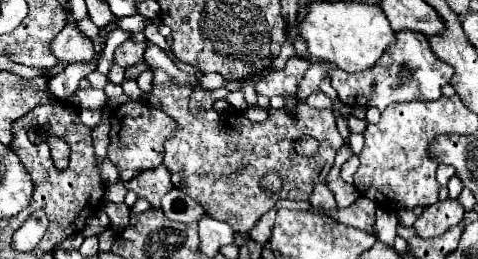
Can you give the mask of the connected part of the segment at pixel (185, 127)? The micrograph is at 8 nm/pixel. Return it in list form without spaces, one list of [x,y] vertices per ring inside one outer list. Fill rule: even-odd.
[[[154,70],[154,86],[148,104],[160,108],[178,124],[176,134],[164,142],[164,166],[172,174],[174,188],[192,196],[212,218],[230,222],[236,232],[250,232],[258,218],[278,200],[306,200],[314,184],[318,184],[322,168],[326,182],[334,156],[344,146],[332,108],[316,110],[300,102],[294,116],[290,116],[284,108],[270,110],[268,120],[262,124],[250,122],[240,112],[222,116],[220,122],[202,122],[190,114],[192,91],[188,84],[176,84],[164,70]],[[304,136],[318,142],[318,152],[314,156],[304,156],[294,150],[294,144]],[[266,168],[274,168],[284,182],[278,194],[264,192],[258,186],[258,176],[262,176]]]

